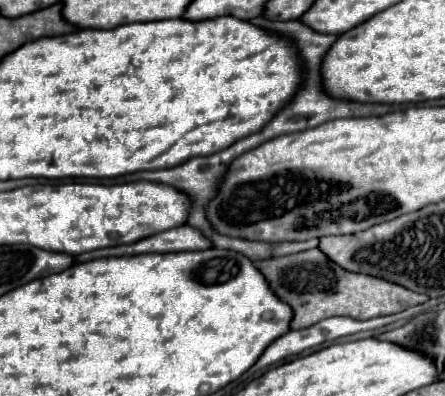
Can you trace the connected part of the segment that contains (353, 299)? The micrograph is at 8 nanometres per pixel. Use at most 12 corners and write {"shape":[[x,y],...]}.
{"shape":[[318,248],[256,260],[290,330],[368,320],[428,300],[344,272]]}

